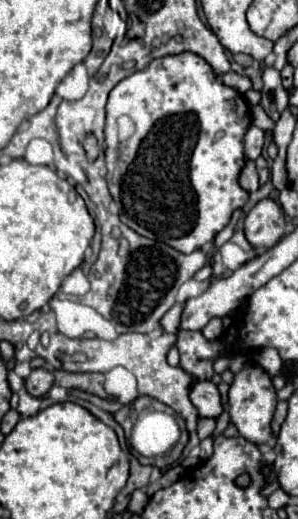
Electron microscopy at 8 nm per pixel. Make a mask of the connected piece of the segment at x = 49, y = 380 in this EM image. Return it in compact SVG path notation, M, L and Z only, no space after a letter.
M37 368L29 374L29 378L25 380L25 390L31 394L31 396L45 396L49 392L49 388L53 386L53 372L45 370L45 368Z

